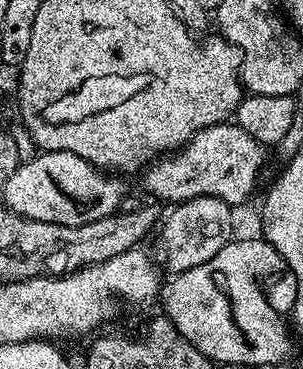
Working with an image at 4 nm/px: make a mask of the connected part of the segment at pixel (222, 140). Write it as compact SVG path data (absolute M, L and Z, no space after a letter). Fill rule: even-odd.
M235 122L199 130L180 150L164 153L140 173L141 184L157 202L170 200L176 206L196 196L217 196L238 206L253 192L257 175L265 164L266 149Z

